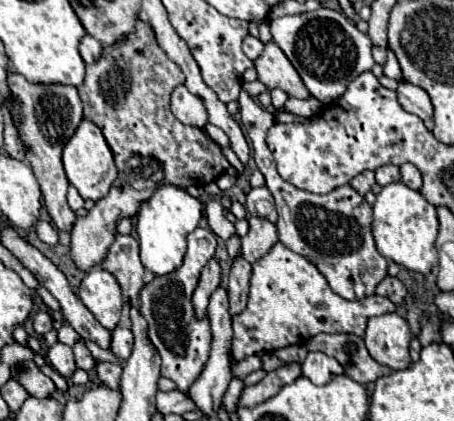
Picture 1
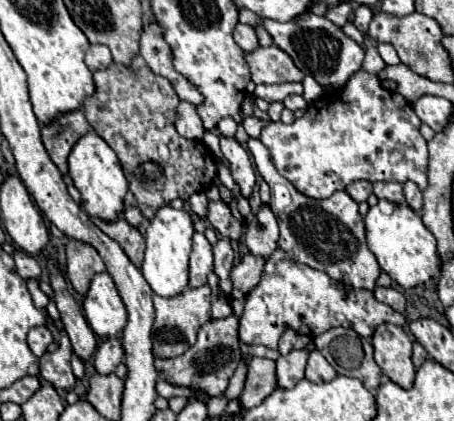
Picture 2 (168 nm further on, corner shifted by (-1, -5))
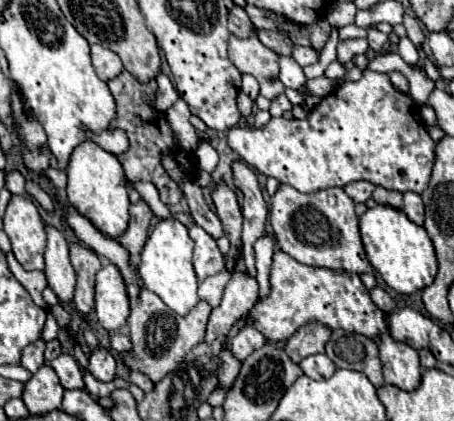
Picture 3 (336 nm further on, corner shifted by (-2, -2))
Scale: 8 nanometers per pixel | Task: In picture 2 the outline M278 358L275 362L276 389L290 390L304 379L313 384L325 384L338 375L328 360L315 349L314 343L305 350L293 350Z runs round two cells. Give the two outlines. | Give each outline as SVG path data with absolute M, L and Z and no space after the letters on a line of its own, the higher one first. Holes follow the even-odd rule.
M314 343L305 350L293 350L286 355L280 355L276 360L276 389L290 390L300 380L304 380L308 354L315 349Z
M317 349L311 350L306 362L304 379L313 382L313 384L325 384L325 382L334 380L337 375L333 366L329 364L328 360Z

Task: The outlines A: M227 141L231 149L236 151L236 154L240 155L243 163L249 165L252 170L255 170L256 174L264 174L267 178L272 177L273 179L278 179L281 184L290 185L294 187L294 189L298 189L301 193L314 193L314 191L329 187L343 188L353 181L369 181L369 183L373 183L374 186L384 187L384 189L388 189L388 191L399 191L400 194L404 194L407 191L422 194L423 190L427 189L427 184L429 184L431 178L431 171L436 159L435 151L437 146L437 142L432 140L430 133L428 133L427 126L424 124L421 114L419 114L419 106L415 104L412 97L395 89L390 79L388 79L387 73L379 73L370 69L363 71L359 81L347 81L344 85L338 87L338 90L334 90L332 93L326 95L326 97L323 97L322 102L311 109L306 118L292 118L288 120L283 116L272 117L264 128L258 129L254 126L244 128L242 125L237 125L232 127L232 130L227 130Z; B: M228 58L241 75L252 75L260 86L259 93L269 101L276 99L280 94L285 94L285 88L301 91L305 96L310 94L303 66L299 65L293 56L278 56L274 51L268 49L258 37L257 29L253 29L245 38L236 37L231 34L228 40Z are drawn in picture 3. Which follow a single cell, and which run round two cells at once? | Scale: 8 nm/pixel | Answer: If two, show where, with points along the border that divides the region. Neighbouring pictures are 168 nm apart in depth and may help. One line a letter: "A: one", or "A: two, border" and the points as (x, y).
A: one
B: two, border (279, 56), (277, 60), (277, 78), (284, 88)

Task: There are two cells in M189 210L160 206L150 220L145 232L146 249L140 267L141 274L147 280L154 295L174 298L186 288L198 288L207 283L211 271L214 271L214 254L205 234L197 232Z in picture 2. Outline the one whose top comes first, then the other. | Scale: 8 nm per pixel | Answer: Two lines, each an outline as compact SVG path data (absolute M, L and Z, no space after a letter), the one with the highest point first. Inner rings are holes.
M160 206L145 232L146 249L140 267L154 295L174 298L188 288L189 260L194 236L193 220L189 210Z
M194 232L189 260L188 287L198 288L207 283L211 271L214 271L214 254L205 234Z

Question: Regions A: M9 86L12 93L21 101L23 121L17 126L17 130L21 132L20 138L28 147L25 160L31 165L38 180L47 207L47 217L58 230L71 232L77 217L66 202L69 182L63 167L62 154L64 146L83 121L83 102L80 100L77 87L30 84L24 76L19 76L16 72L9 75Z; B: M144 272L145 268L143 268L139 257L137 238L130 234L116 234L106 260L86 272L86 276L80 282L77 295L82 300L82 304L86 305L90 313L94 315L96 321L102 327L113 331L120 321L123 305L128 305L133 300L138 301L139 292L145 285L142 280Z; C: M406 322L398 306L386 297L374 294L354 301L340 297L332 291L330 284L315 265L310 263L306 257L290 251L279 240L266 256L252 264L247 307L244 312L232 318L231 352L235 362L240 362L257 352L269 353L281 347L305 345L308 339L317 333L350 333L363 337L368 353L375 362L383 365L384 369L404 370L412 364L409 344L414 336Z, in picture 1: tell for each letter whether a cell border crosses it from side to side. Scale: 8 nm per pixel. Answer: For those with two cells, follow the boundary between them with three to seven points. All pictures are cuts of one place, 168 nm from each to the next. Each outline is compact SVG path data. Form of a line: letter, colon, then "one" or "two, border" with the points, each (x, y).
A: one
B: two, border (98, 266), (105, 268), (113, 276), (120, 287), (122, 300), (125, 303)
C: two, border (398, 311), (373, 316), (366, 323), (363, 337)

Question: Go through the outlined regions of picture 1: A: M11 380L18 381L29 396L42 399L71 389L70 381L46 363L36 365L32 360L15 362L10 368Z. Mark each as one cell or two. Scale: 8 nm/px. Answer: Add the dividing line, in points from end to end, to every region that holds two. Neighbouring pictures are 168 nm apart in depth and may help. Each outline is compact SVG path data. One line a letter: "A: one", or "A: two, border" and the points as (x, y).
A: two, border (42, 365), (42, 371), (53, 382), (58, 392)

